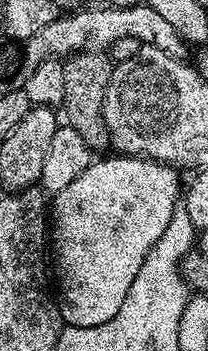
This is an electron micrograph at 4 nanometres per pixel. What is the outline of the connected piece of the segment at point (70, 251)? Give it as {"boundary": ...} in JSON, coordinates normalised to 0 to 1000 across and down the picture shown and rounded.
{"boundary":[[[567,442],[577,447],[519,447],[505,459],[481,453],[447,456],[423,473],[418,487],[375,499],[356,521],[303,538],[250,573],[250,715],[260,724],[260,755],[279,761],[288,806],[274,832],[274,869],[288,877],[293,912],[337,932],[442,932],[486,929],[490,920],[524,917],[582,880],[587,855],[620,835],[625,809],[644,801],[644,786],[678,769],[678,755],[697,744],[702,726],[731,712],[740,692],[774,678],[779,664],[813,644],[817,624],[832,618],[875,550],[875,521],[841,479],[813,476],[764,459],[716,459],[688,447],[639,447],[630,442]]]}

